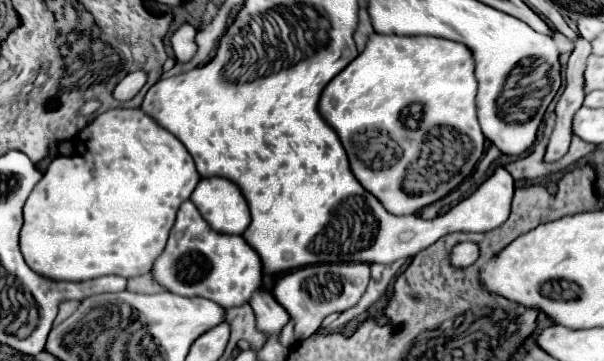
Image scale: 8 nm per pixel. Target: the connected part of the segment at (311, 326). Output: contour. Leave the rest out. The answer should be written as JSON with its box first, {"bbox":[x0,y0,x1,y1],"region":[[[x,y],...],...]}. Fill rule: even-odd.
{"bbox":[274,264,370,340],"region":[[[316,264],[292,270],[274,284],[274,298],[294,320],[294,336],[298,340],[318,332],[322,320],[334,312],[346,312],[358,304],[370,280],[368,264]]]}

